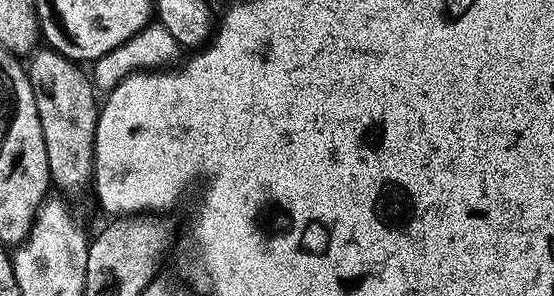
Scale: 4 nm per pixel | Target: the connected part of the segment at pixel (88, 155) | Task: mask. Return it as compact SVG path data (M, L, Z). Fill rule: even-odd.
M46 46L36 47L25 67L37 102L37 118L41 118L52 185L56 189L88 187L95 174L95 131L101 107L100 101L95 101L97 89L92 77L86 76L76 61Z

